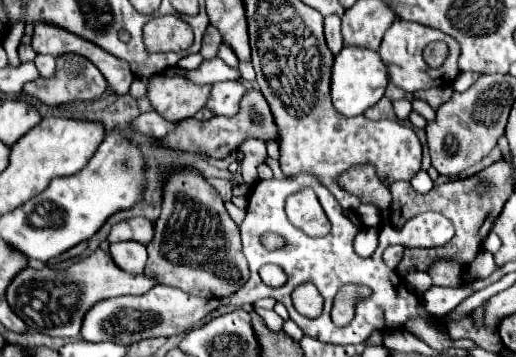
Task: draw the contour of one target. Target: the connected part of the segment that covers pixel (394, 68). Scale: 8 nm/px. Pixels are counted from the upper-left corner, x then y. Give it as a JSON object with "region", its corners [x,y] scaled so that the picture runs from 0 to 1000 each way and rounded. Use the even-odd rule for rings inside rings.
{"region":[[[766,56],[766,62],[758,67],[758,78],[754,78],[754,84],[746,90],[746,101],[742,101],[742,118],[738,118],[738,129],[734,129],[734,157],[738,157],[742,179],[750,185],[754,230],[766,235],[766,241],[773,241],[773,246],[781,246],[781,252],[793,258],[793,263],[812,258],[812,252],[828,252],[828,246],[839,246],[839,241],[843,241],[843,246],[859,246],[859,224],[862,224],[862,241],[866,241],[866,235],[874,235],[874,230],[886,218],[886,207],[890,207],[890,196],[886,196],[890,123],[886,123],[874,101],[866,101],[866,95],[843,84],[843,78],[816,73],[816,67],[808,67],[808,62]],[[843,112],[859,112],[859,118],[866,123],[866,134],[870,134],[862,185],[855,185],[855,190],[831,190],[831,185],[820,174],[820,157],[816,157],[820,134],[824,134],[828,123],[843,118]]]}

